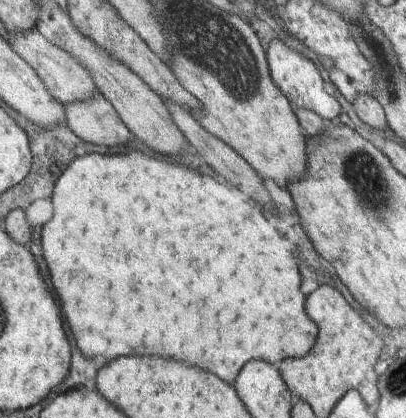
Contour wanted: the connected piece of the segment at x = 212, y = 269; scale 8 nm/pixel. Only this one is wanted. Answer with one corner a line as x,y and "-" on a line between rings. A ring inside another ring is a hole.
137,149
130,151
129,153
117,154
117,155
100,155
99,153
89,153
86,155
81,155
80,157
75,157
71,163
68,164
66,171
57,179
54,185
54,192
51,197
54,206
54,217
45,226
43,226
43,257
47,261
47,267
51,271
51,279
53,279
53,287
59,295
59,299
63,301
63,313
71,325
71,331
73,331
73,337
79,345
79,349
83,351
85,357
91,357
91,359
99,359
103,357
105,361
109,362
115,357
123,357
123,355
133,355
133,349
137,355
161,355
161,357
173,357
173,359
179,359
179,361
185,361
187,365
193,365
193,367
201,367
205,371
211,371
215,375
219,375
221,379
227,379
226,383
235,384
235,379
243,367
245,361
249,359
265,359
269,363
275,363
279,365
286,358
301,358
306,354
309,354
311,349
315,346
318,340
319,327
318,324
307,317
305,313
305,297
301,293
301,275
299,275
299,265
297,265
297,257
293,255
293,251
289,249
289,243
285,241
285,237
281,237
281,233
277,231
275,225
271,225
265,215
255,207
255,203
251,201
251,197
240,191
236,186
233,187
231,183
227,182
223,177
207,177
207,175
202,175
197,170
189,169
188,160
183,159
180,164
171,163
169,159
165,159
164,155
161,157
153,157
153,155
145,155
143,151
137,151

